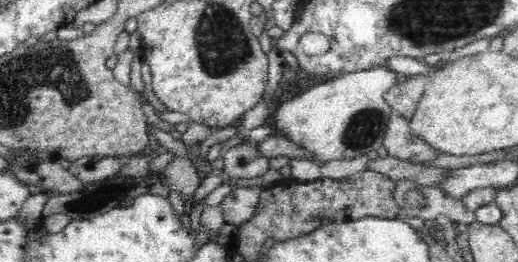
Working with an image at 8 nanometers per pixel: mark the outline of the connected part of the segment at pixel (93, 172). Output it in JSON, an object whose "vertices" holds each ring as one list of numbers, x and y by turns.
{"vertices":[[80,157,80,160,72,162,69,171,84,183,96,183,96,181,104,181,118,174,126,163,126,159,121,161,116,157,96,162,89,157]]}

